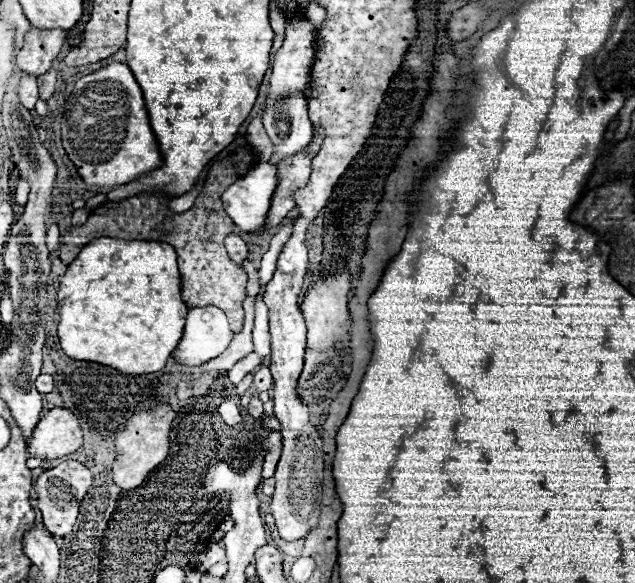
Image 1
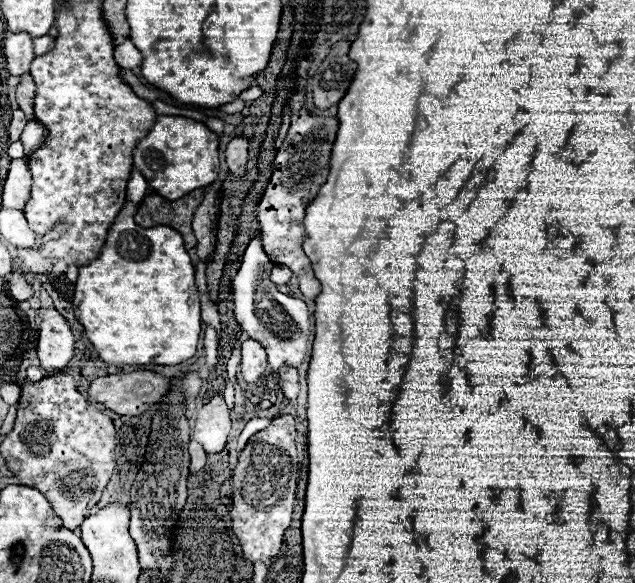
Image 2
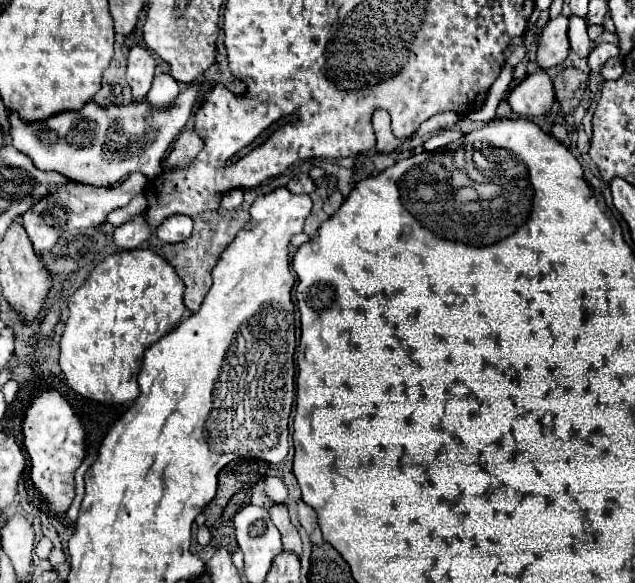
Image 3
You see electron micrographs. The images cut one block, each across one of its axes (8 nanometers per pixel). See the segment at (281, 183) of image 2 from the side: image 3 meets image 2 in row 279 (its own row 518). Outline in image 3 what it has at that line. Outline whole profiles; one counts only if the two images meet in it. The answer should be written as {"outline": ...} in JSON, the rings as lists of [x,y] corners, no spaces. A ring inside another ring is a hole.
{"outline":[[[302,500],[298,502],[298,518],[300,518],[300,524],[302,524],[302,528],[304,530],[308,530],[308,532],[314,532],[316,536],[316,540],[318,542],[322,542],[322,532],[320,532],[320,528],[318,528],[318,524],[316,524],[316,512],[308,506],[308,504],[304,504]]]}

